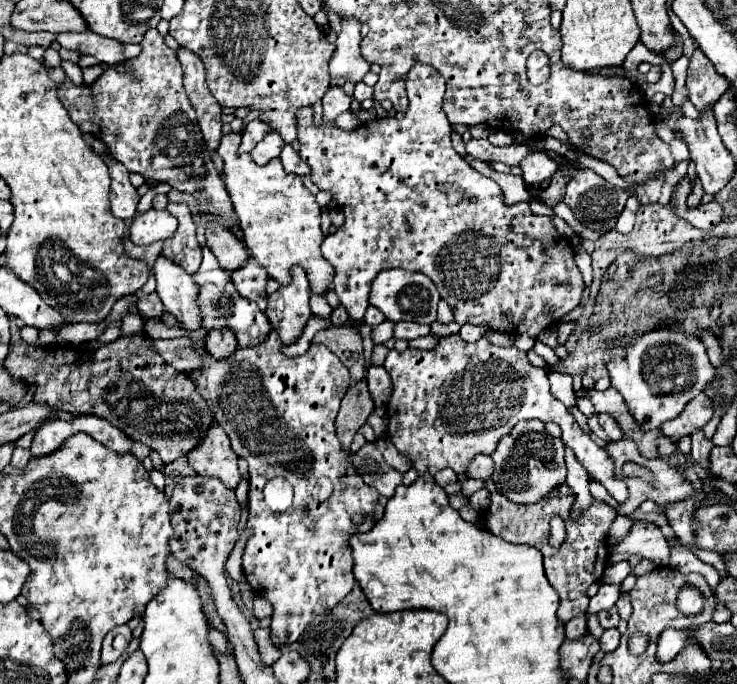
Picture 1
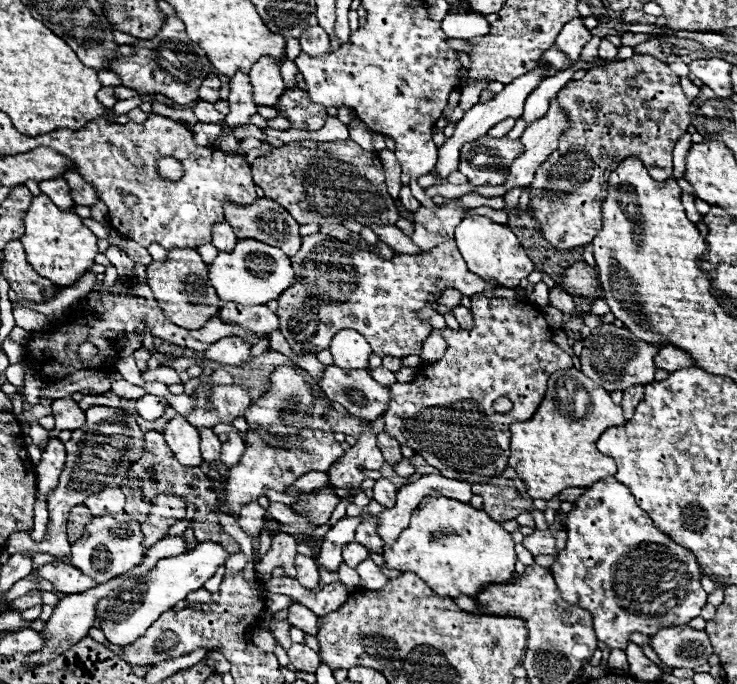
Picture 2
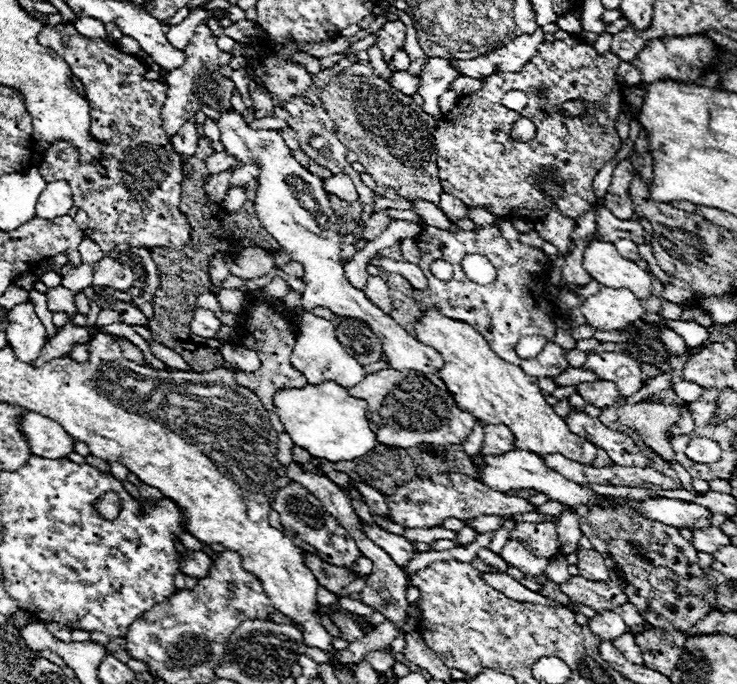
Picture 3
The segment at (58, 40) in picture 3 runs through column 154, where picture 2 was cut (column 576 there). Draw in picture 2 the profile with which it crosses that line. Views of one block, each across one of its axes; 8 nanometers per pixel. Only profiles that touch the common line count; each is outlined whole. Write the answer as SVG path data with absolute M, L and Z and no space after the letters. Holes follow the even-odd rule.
M634 54L622 62L590 68L582 80L568 82L560 90L558 100L570 118L570 128L562 134L558 150L552 152L552 158L540 166L530 184L530 210L540 222L544 238L552 246L570 250L590 244L600 230L600 200L604 200L608 176L620 160L640 156L642 164L656 182L672 178L672 150L690 126L690 100L680 88L680 78L664 62L648 54Z

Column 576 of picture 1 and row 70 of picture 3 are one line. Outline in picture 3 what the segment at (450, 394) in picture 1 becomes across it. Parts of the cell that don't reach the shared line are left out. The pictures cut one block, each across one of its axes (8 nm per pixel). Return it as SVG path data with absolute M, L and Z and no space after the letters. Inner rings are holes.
M430 58L424 66L424 72L420 76L420 90L418 94L424 98L424 112L430 114L436 122L440 120L440 104L438 98L444 90L450 88L450 84L460 76L458 68L450 64L446 58ZM440 114L440 116L438 116Z

